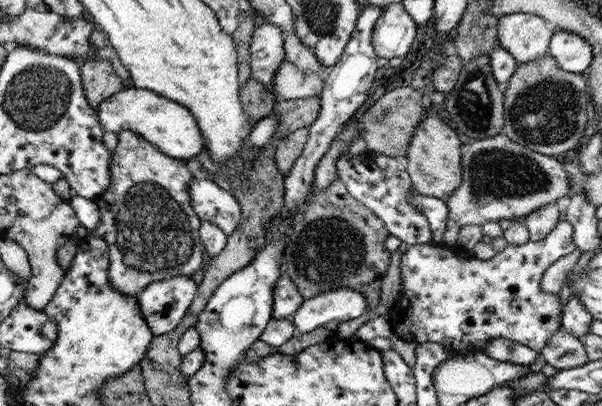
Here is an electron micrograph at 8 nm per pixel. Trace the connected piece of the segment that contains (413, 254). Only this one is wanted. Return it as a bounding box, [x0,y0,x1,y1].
[389,218,575,354]

